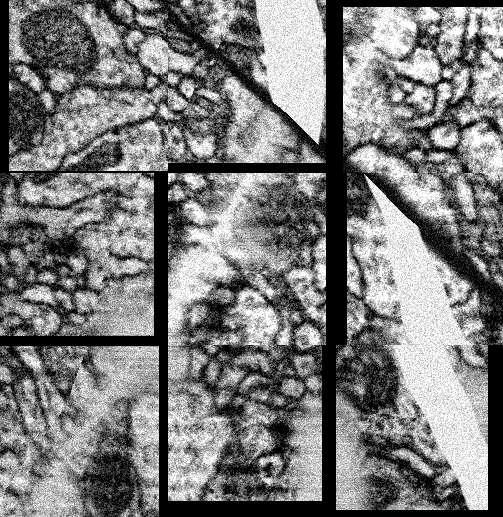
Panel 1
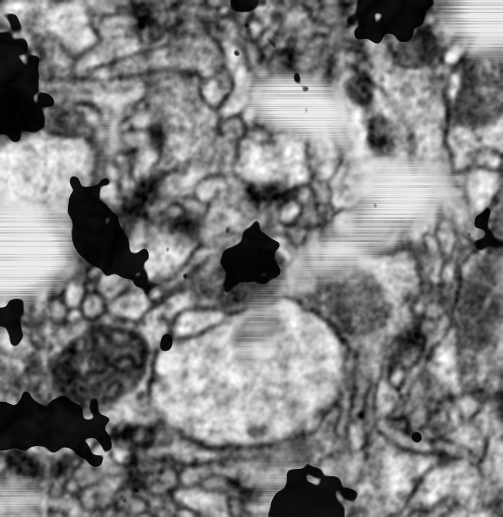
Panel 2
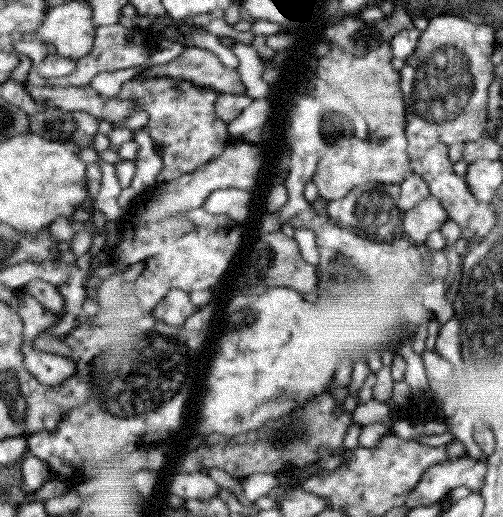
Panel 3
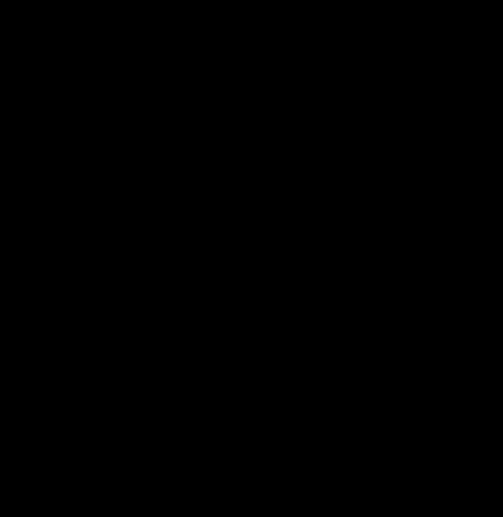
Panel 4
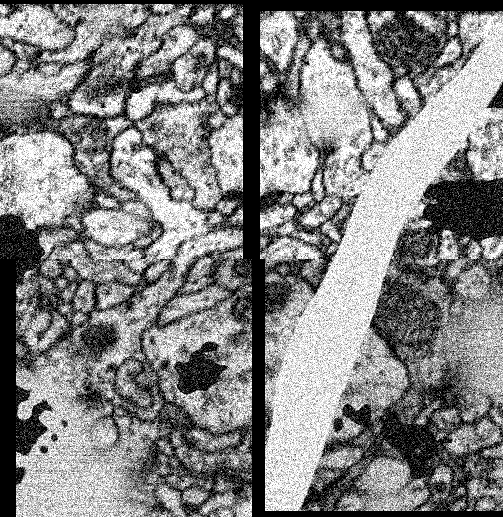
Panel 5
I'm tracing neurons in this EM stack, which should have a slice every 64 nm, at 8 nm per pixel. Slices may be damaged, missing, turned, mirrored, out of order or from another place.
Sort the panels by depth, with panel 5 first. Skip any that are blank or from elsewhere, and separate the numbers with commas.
5, 1, 2, 3

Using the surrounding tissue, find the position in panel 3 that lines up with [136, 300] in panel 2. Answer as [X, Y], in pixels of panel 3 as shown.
[177, 304]

